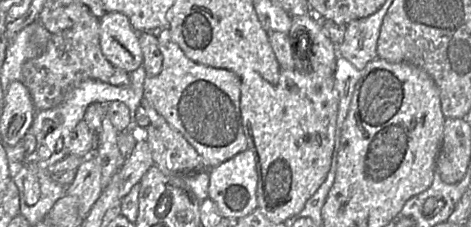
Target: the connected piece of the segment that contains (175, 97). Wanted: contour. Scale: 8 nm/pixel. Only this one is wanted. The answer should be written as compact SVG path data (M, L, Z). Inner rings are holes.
M167 28L159 30L156 36L163 57L162 70L157 76L146 77L144 102L152 106L174 130L187 140L201 156L208 169L245 151L248 144L242 126L240 77L229 70L200 65L188 59L174 42Z

